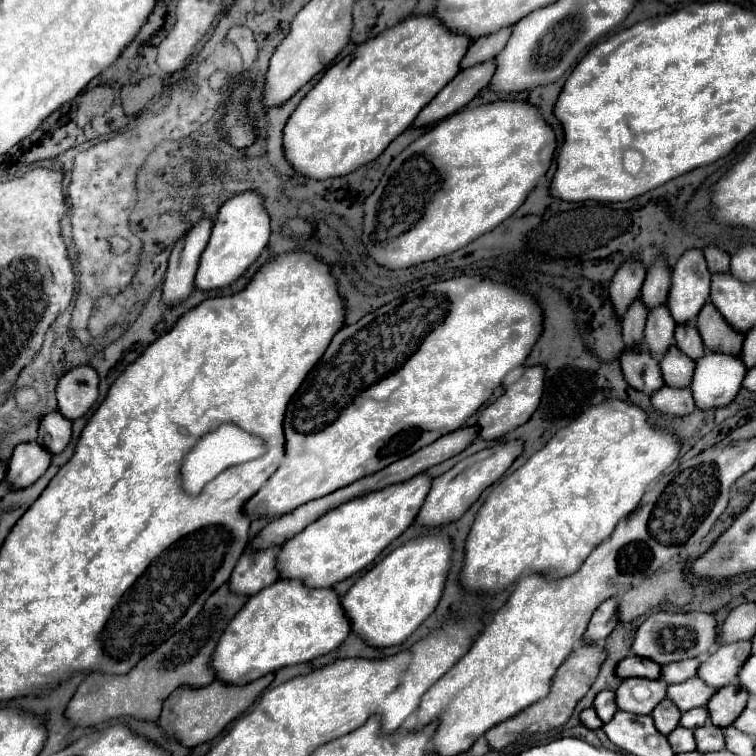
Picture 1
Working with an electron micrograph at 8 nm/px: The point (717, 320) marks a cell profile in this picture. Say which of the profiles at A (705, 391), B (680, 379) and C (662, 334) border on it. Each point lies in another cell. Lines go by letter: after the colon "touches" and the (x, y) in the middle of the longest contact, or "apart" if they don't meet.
A: touches (722, 352)
B: apart
C: apart

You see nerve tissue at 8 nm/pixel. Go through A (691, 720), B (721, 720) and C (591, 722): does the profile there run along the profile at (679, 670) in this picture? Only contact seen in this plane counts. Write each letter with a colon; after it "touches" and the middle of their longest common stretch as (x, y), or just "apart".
A: apart
B: apart
C: apart

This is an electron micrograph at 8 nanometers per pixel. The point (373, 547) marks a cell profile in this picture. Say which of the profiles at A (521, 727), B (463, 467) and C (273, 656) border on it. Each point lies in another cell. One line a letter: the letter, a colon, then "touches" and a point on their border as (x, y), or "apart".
A: apart
B: touches (424, 501)
C: touches (304, 583)

